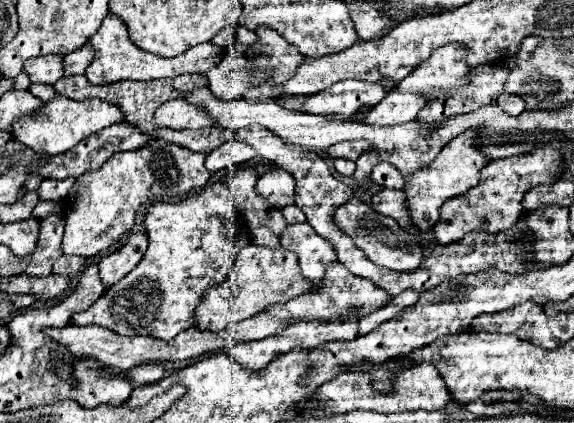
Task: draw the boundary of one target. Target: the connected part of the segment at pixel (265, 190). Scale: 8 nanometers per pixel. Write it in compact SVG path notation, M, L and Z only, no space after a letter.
M282 168L262 174L256 182L256 190L276 208L294 204L294 178Z

